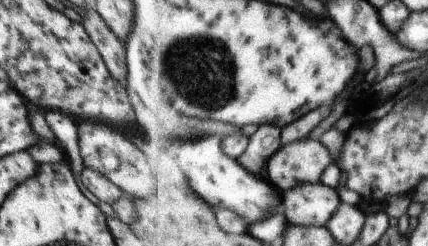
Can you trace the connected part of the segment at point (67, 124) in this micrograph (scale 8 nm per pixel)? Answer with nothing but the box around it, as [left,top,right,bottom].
[43,111,100,206]

